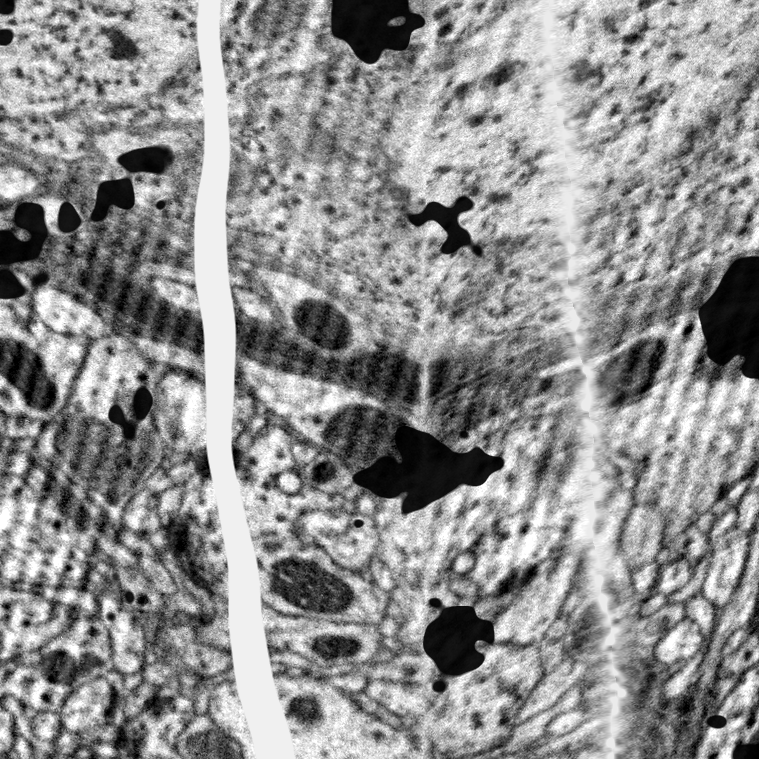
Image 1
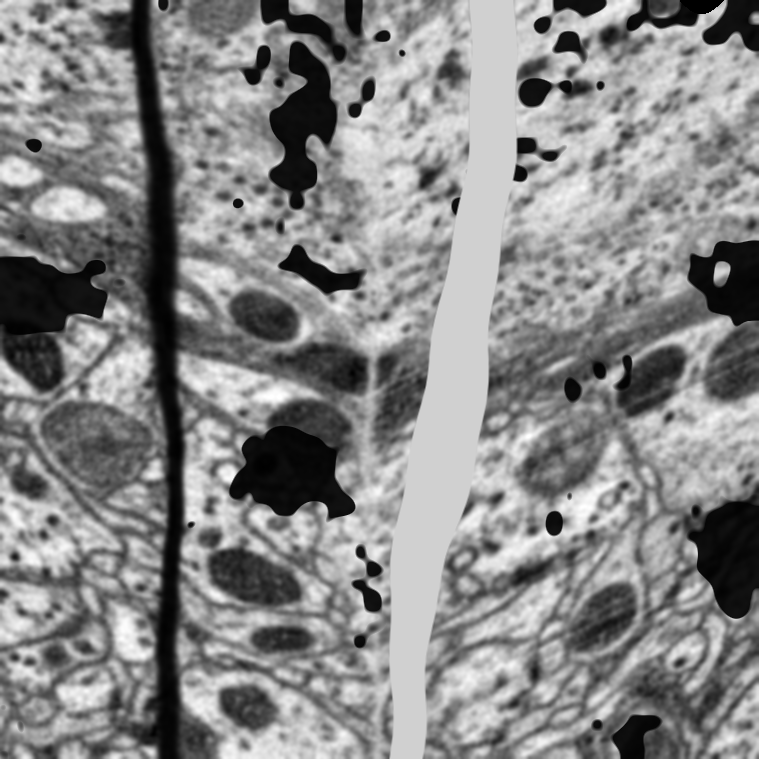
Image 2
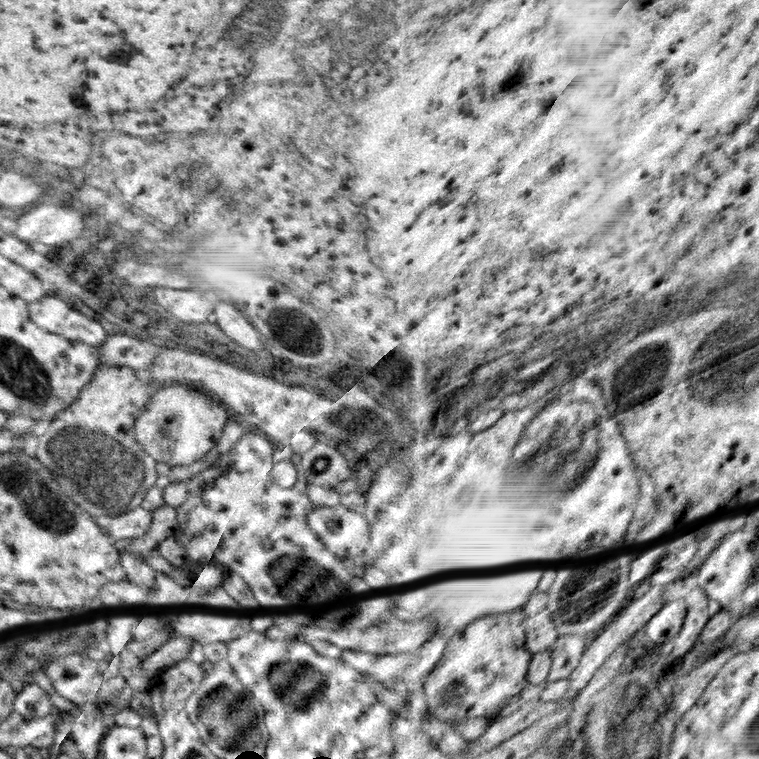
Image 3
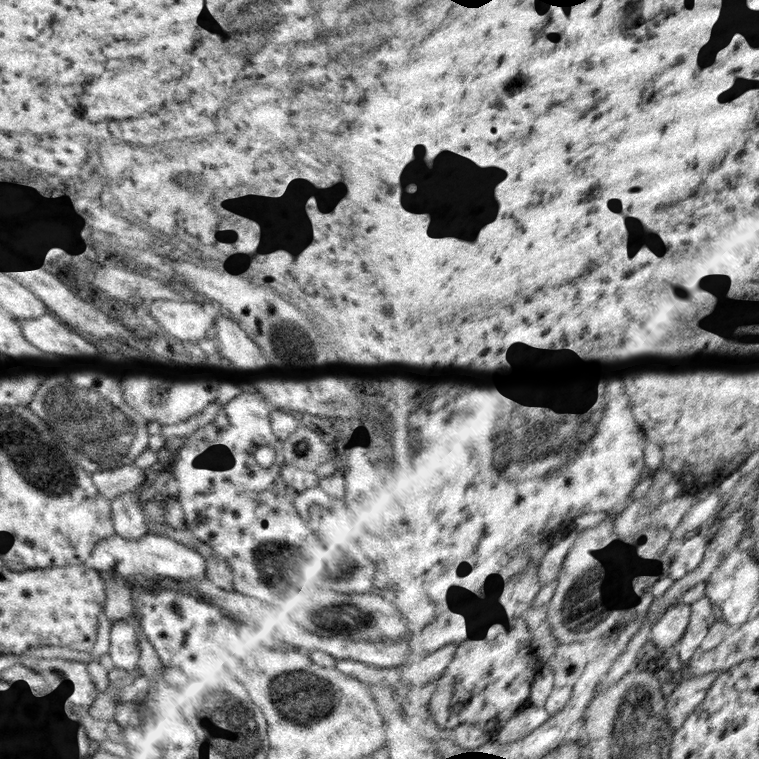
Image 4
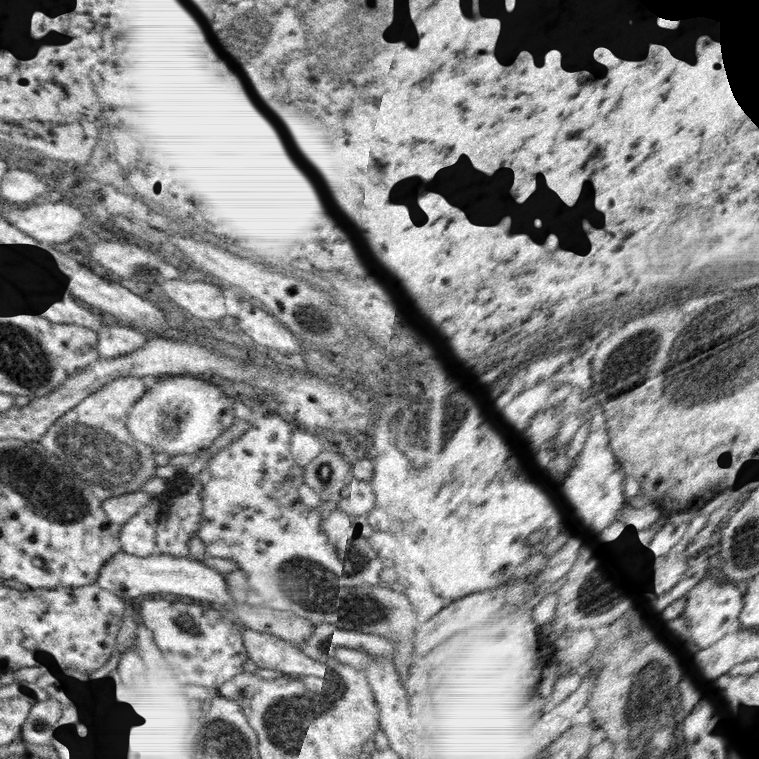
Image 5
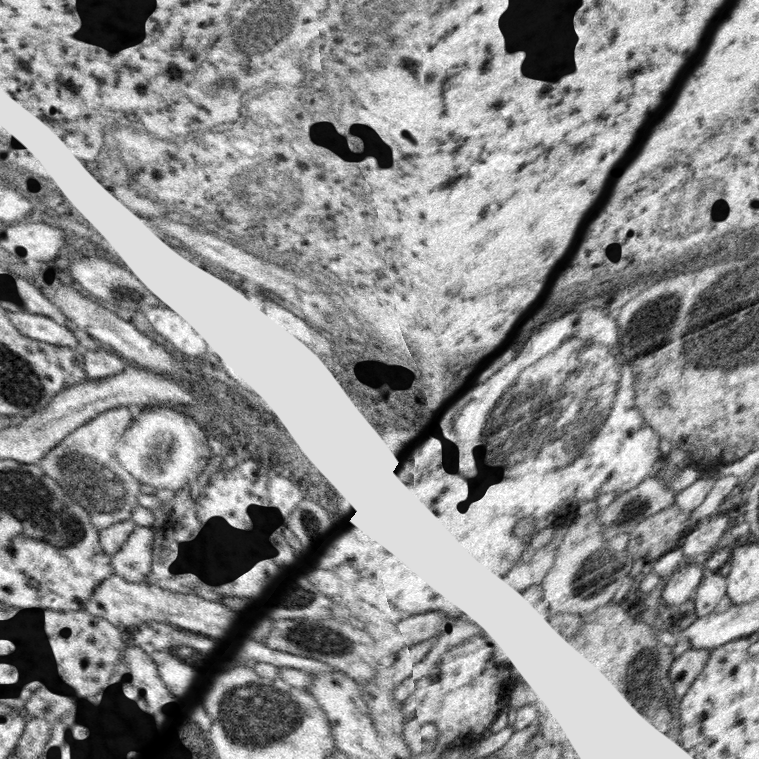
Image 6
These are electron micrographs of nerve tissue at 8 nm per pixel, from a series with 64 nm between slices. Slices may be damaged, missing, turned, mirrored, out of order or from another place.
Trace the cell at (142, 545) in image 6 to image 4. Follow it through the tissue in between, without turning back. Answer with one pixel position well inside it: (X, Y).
(128, 520)

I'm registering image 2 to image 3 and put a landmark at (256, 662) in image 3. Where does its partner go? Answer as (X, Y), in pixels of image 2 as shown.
(204, 688)

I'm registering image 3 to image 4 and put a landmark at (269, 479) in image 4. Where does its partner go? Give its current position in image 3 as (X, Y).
(288, 496)

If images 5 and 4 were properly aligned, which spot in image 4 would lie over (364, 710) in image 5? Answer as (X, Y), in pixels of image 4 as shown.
(361, 720)

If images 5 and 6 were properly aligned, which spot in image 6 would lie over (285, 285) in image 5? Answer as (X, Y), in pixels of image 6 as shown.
(305, 283)

